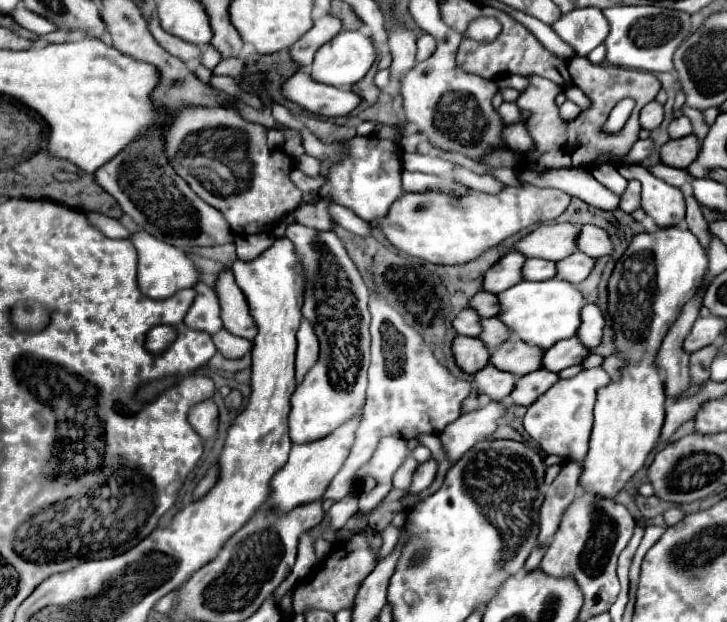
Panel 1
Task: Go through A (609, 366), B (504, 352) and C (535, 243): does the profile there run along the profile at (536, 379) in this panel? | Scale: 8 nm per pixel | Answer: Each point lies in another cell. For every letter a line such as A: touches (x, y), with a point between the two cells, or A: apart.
A: apart
B: touches (530, 372)
C: apart

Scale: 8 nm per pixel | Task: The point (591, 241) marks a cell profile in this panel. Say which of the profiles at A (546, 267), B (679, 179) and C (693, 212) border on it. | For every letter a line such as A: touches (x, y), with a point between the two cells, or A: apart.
A: apart
B: apart
C: apart

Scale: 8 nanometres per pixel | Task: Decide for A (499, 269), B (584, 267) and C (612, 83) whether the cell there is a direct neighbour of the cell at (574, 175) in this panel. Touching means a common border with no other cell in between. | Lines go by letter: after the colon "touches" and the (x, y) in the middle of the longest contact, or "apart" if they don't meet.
A: apart
B: apart
C: touches (554, 170)

